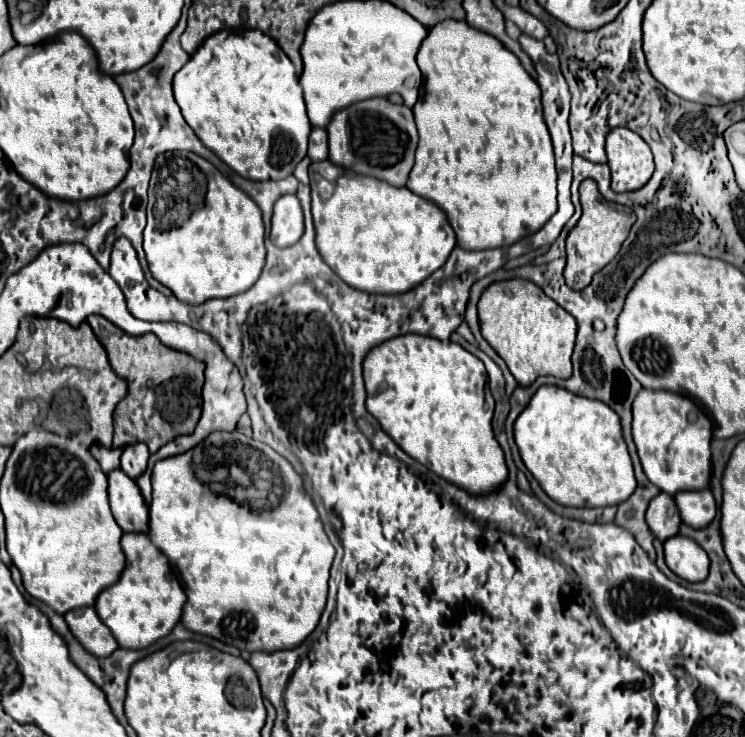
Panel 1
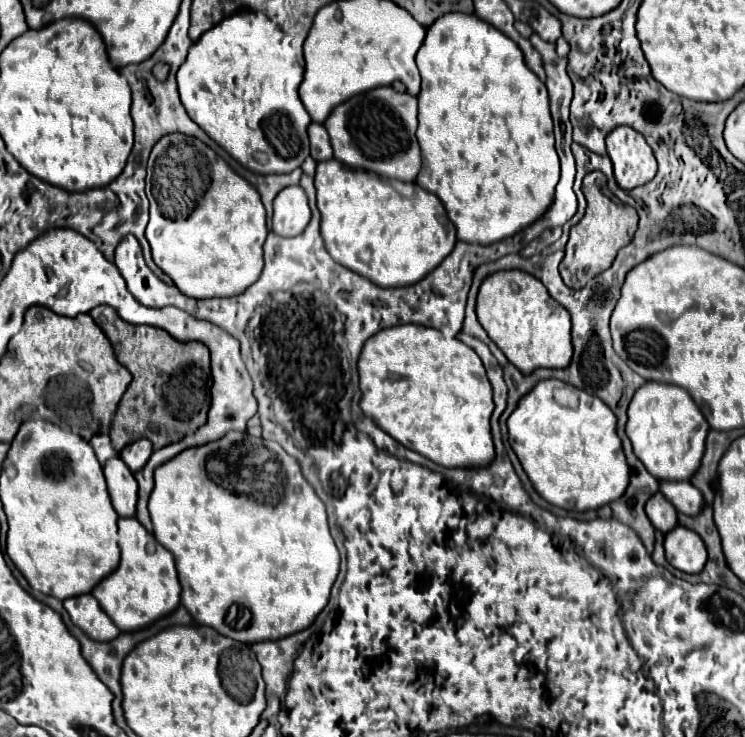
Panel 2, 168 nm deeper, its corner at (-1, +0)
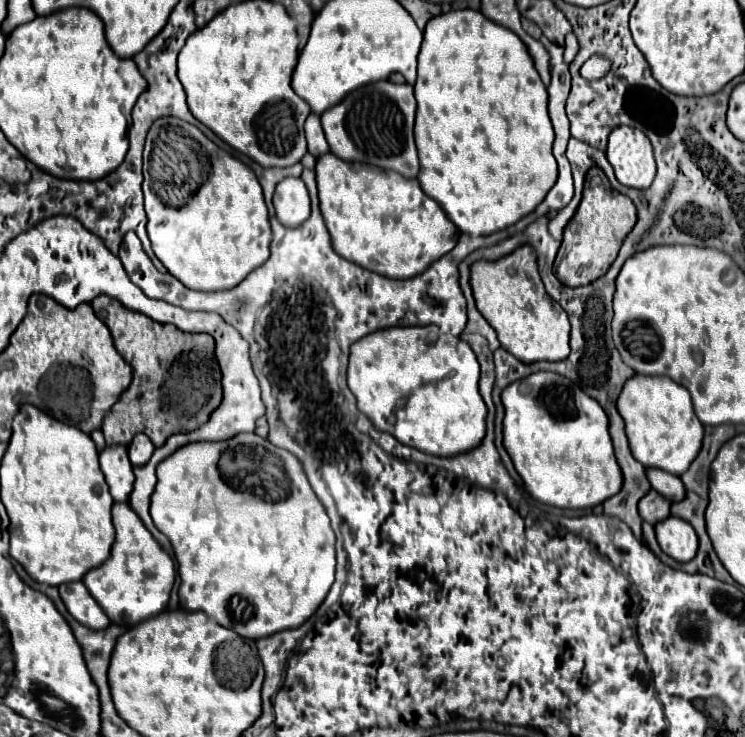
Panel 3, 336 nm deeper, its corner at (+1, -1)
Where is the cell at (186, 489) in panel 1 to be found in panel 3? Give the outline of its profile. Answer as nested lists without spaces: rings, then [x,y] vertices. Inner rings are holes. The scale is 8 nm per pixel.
[[[239,433],[227,441],[217,441],[217,443],[189,443],[185,447],[177,449],[173,455],[169,455],[169,459],[163,459],[157,465],[157,487],[151,497],[151,517],[153,517],[155,527],[171,541],[171,547],[175,547],[175,559],[179,563],[179,577],[181,577],[181,585],[179,585],[181,607],[189,609],[189,611],[203,611],[207,617],[215,619],[221,627],[233,629],[237,635],[241,635],[245,639],[255,641],[255,639],[273,635],[281,629],[293,629],[297,625],[303,625],[317,611],[317,607],[327,597],[327,593],[333,585],[333,579],[335,579],[335,535],[333,535],[329,517],[327,517],[321,501],[313,493],[299,459],[285,449],[273,447],[267,439],[261,439],[255,433]],[[253,445],[261,445],[261,449],[269,449],[269,453],[273,453],[273,457],[281,457],[281,465],[285,465],[281,469],[285,469],[285,481],[289,481],[285,501],[261,501],[261,497],[253,497],[253,493],[249,493],[249,489],[241,489],[241,481],[237,481],[237,477],[241,477],[241,465],[245,465],[245,449],[253,449]]]

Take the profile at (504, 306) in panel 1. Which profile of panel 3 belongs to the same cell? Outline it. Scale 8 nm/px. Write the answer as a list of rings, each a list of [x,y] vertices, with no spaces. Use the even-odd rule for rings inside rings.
[[[519,247],[501,261],[477,261],[471,267],[471,287],[479,313],[497,331],[505,351],[523,363],[567,359],[571,351],[570,321],[543,289],[531,247]]]

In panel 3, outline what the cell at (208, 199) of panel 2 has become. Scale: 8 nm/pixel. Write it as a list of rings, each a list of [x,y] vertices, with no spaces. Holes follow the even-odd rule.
[[[163,117],[157,119],[153,123],[153,127],[147,133],[147,141],[145,141],[145,151],[143,151],[143,195],[145,195],[145,211],[147,211],[147,235],[151,239],[153,251],[157,255],[157,259],[165,265],[165,269],[177,277],[187,289],[193,291],[225,291],[225,289],[233,289],[237,287],[251,271],[255,271],[257,267],[261,267],[267,259],[269,259],[269,241],[271,241],[271,225],[269,225],[269,215],[267,215],[267,207],[263,201],[263,191],[261,185],[255,177],[255,173],[243,165],[239,159],[231,157],[229,153],[225,153],[223,149],[219,149],[213,141],[209,141],[197,127],[193,127],[191,123],[185,123],[181,119],[175,117]]]

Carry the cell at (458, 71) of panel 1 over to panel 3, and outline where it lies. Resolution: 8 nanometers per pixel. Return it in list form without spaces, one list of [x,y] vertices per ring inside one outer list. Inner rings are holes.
[[[473,9],[433,17],[423,29],[415,99],[415,145],[421,159],[421,189],[435,199],[461,233],[489,235],[529,215],[557,181],[553,125],[547,115],[547,89],[523,41]]]

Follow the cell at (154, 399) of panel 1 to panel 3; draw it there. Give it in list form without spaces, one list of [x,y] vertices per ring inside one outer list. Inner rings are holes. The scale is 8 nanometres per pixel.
[[[99,295],[91,301],[95,315],[109,327],[115,349],[131,365],[133,381],[103,421],[107,445],[129,445],[131,437],[145,433],[161,447],[175,433],[201,427],[221,403],[221,373],[215,359],[215,343],[207,333],[191,335],[173,325],[161,325],[141,313],[125,309],[119,301]]]

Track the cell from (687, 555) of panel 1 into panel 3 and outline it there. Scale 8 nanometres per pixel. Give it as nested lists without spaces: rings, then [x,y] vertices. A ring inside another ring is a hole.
[[[669,517],[669,519],[661,521],[655,527],[655,531],[657,531],[659,547],[671,559],[685,563],[697,555],[699,539],[697,539],[695,529],[687,521],[679,519],[679,517]]]

